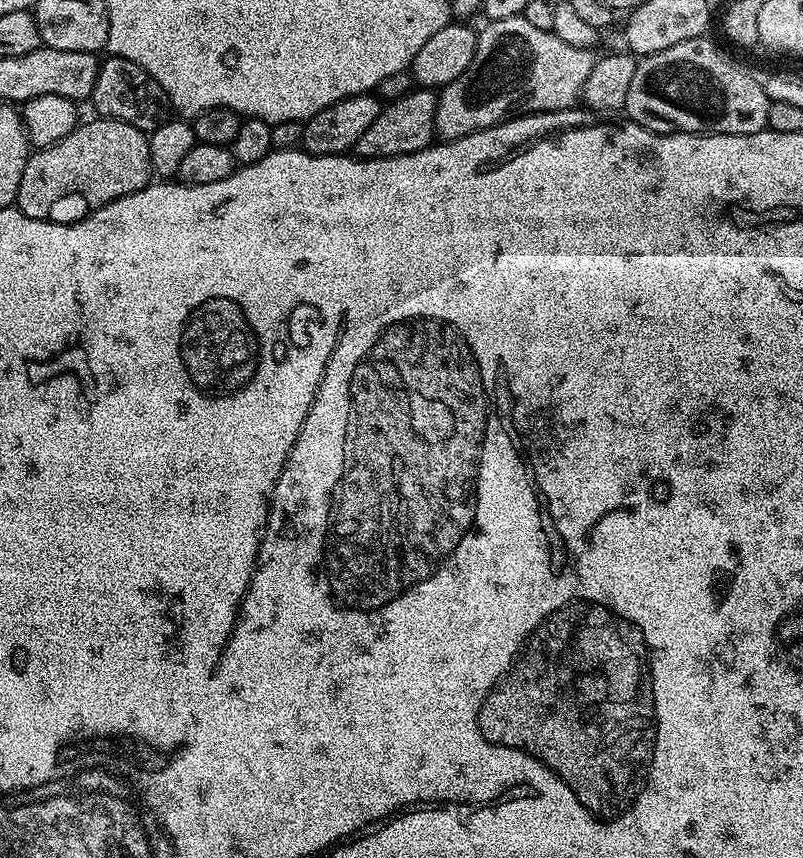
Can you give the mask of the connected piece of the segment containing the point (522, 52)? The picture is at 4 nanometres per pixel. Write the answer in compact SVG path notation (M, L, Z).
M524 15L493 20L483 26L470 66L454 82L439 89L436 136L441 141L492 128L517 114L563 113L564 108L581 99L586 78L596 65L593 49L570 46L551 31L537 30Z

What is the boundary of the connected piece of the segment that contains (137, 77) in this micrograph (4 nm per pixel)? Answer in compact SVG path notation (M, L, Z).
M109 55L100 60L98 78L94 82L94 90L90 97L90 105L97 117L106 120L117 120L134 126L139 132L145 134L153 132L158 126L162 126L170 116L170 105L166 90L154 82L142 66L130 62L121 56Z

